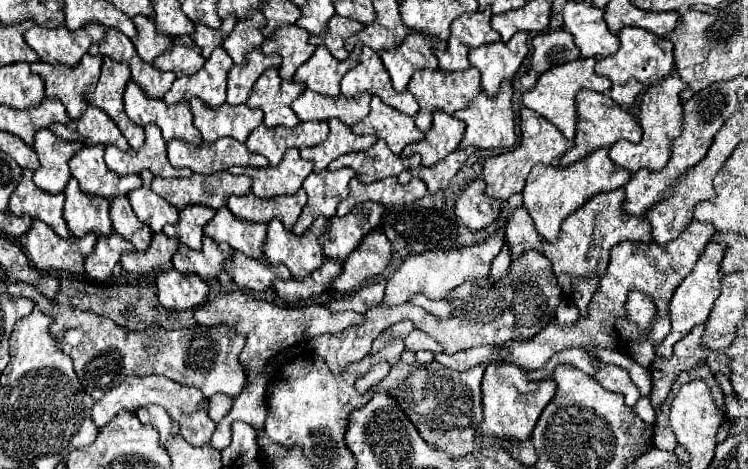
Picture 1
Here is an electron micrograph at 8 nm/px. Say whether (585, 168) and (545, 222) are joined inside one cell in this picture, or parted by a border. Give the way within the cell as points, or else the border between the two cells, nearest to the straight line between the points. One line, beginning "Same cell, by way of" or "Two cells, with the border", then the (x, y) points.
Same cell, by way of (544, 206)

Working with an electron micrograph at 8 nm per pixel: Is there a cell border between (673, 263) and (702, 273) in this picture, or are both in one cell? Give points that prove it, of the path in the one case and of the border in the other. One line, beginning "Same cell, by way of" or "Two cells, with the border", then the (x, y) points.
Two cells, with the border (660, 343), (666, 339), (670, 329), (672, 329), (670, 301), (674, 296), (674, 291), (685, 279), (685, 276), (694, 268), (706, 245), (711, 242)

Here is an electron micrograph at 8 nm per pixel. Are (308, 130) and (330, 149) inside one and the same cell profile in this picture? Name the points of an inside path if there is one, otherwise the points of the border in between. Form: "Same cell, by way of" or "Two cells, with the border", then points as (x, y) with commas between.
Two cells, with the border (299, 150), (302, 150), (304, 147), (316, 146), (317, 144), (323, 143), (326, 140), (326, 137), (328, 137), (328, 133), (330, 132), (328, 122)

